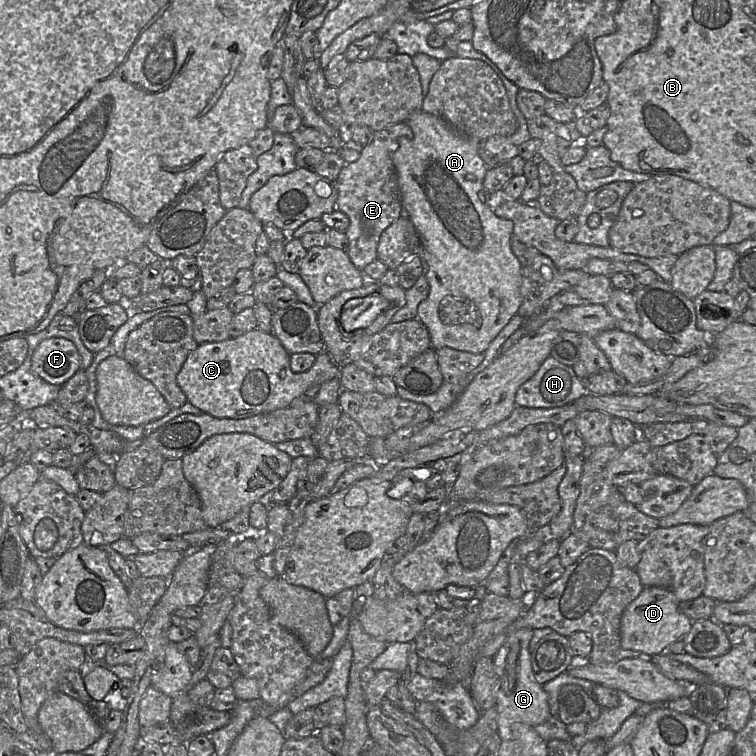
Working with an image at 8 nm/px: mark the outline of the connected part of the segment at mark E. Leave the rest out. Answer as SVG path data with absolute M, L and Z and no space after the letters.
M406 121L374 131L372 141L362 147L359 158L346 163L336 179L336 208L349 218L349 226L345 231L349 240L347 254L355 267L361 271L377 259L377 247L382 232L401 216L401 193L392 161L392 155L399 147L401 137L413 137Z

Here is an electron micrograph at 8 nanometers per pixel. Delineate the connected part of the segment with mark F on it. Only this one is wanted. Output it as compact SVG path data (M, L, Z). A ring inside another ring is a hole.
M54 337L43 340L31 359L31 370L46 382L62 386L79 369L81 357L73 342Z

